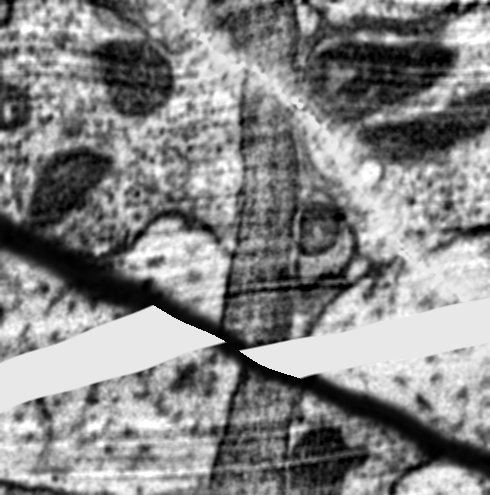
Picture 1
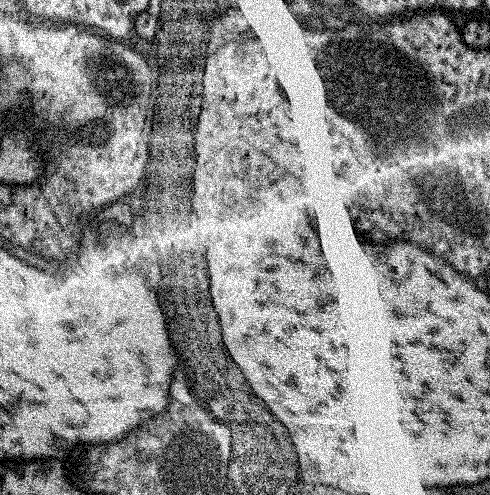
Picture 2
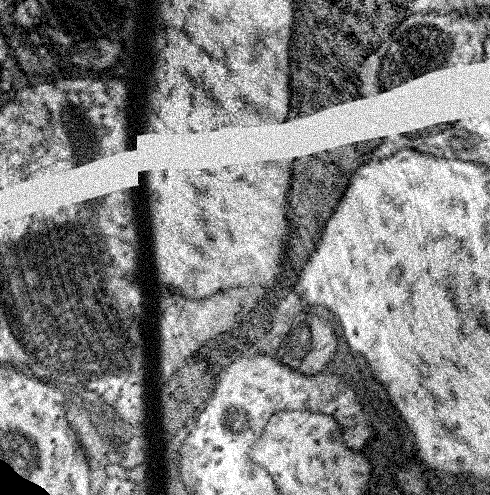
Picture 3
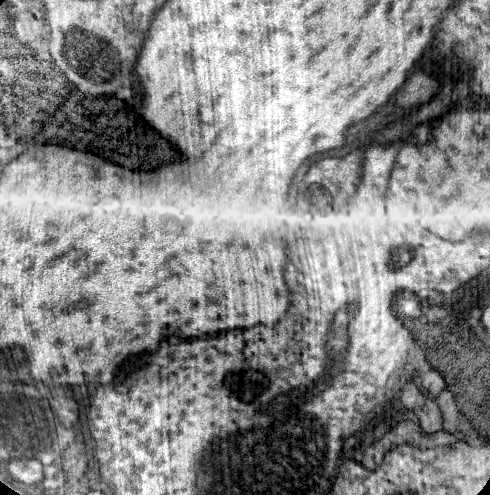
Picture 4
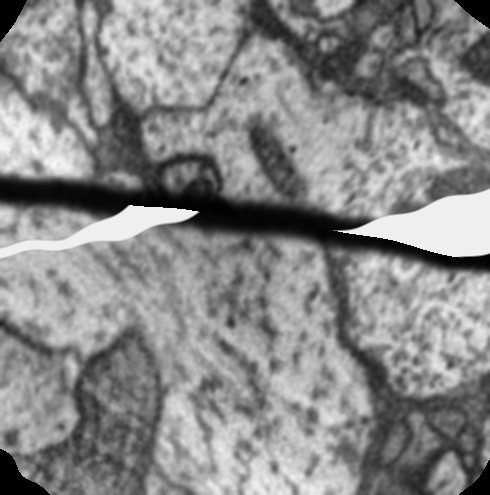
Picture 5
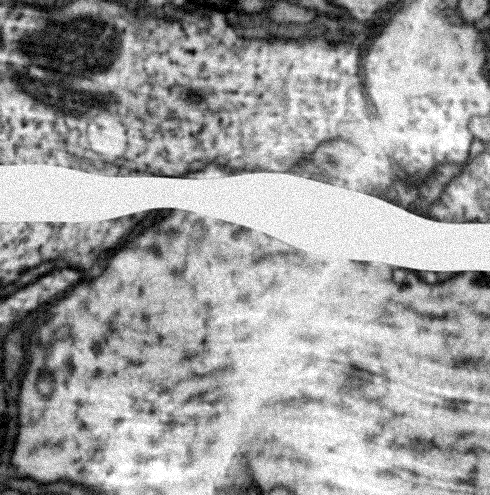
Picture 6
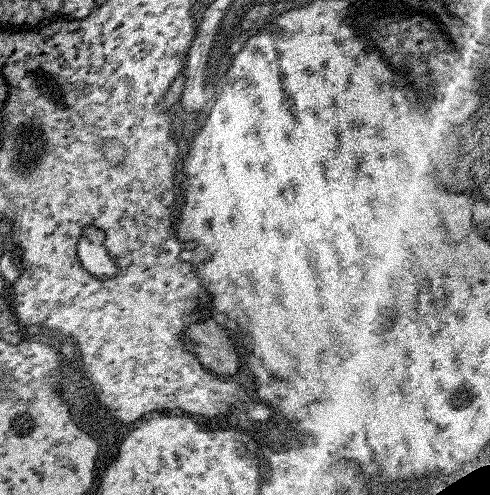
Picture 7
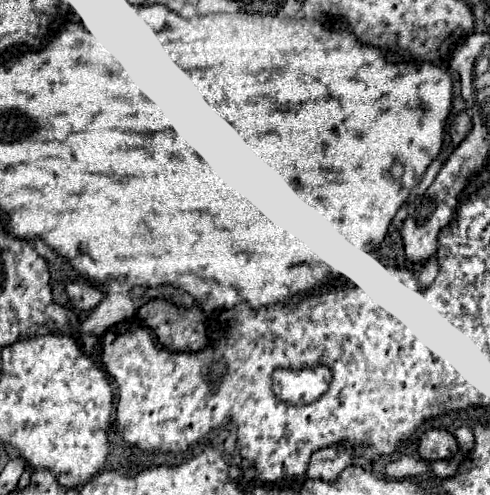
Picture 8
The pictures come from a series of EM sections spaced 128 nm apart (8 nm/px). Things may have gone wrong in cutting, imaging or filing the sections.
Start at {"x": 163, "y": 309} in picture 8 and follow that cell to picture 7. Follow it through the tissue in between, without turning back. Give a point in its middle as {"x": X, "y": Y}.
{"x": 214, "y": 347}

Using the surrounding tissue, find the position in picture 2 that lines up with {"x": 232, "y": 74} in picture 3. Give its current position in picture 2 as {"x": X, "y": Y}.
{"x": 297, "y": 387}

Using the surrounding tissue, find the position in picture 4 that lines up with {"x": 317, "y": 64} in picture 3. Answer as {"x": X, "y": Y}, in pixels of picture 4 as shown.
{"x": 89, "y": 134}

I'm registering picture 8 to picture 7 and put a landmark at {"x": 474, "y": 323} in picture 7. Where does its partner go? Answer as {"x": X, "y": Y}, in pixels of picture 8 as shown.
{"x": 68, "y": 88}

